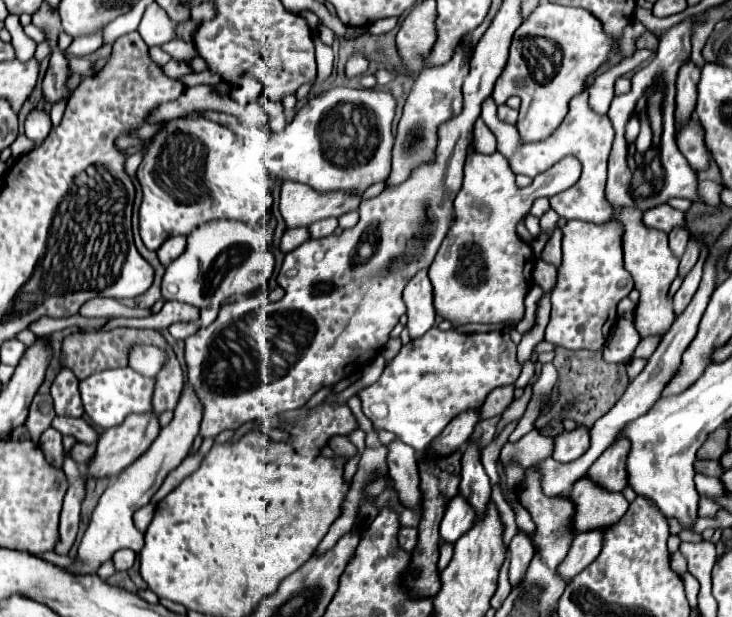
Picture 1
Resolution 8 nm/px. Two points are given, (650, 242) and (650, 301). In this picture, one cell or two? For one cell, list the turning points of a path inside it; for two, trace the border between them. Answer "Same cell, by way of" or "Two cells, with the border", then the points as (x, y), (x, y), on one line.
Same cell, by way of (647, 260)

